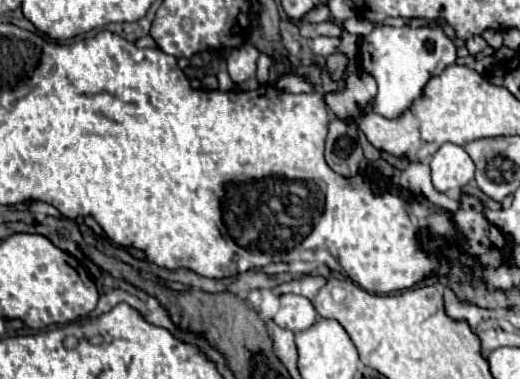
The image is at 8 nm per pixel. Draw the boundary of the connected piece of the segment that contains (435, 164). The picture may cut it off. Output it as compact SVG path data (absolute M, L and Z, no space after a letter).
M454 143L442 145L430 159L432 167L432 183L438 191L448 191L448 189L462 189L468 185L474 177L474 163L470 155Z

